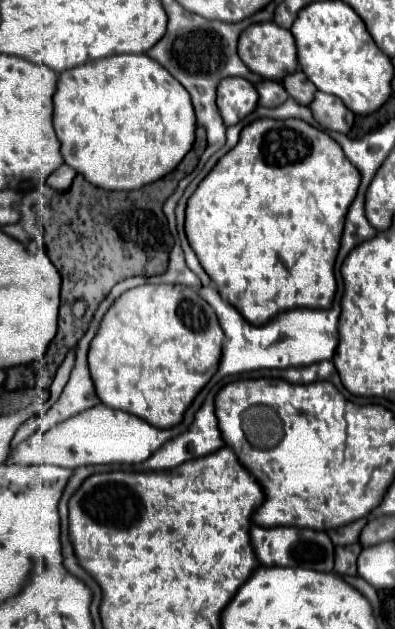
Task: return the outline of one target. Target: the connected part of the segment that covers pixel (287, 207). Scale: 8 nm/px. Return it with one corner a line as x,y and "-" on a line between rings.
261,118
261,120
255,120
241,130
237,146
231,148
213,166
213,170
199,182
197,190
189,198
187,210
185,210
185,234
187,234
189,246
197,254
203,270
215,282
219,294
225,296
225,300
229,304
233,304
241,312
241,316
251,324
265,324
269,318
277,316
277,312
285,312
289,308
329,308
329,304
333,302
335,290
337,290
333,264
335,264
335,256
337,256
337,248
339,248
339,240
341,240
341,232
343,232
345,214
347,214
347,208
357,194
359,180
361,180
361,176
359,176
357,168
353,168
353,164
349,164
349,160
341,152
341,146
329,134
309,126
303,120
295,120
295,118
287,118
287,120

